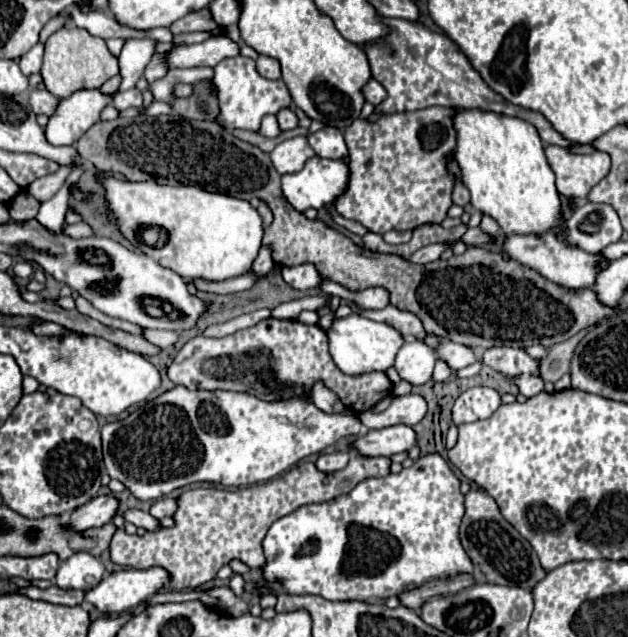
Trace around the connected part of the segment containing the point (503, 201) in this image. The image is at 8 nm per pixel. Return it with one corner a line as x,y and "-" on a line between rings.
452,108
454,110
454,116
452,116
452,122
454,122
454,130
458,134
456,138
456,150
454,150
454,160
460,168
460,176
462,176
462,184
470,190
470,196
472,196
472,206
488,216
492,216
494,220
498,220
502,232
506,234
544,234
548,230
558,230
560,228
560,194
554,186
554,172
546,160
546,154
544,154
544,146
542,146
542,140
536,132
536,128
522,120
522,118
506,118
504,114
490,114
490,112
484,112
484,110
458,110
458,108

